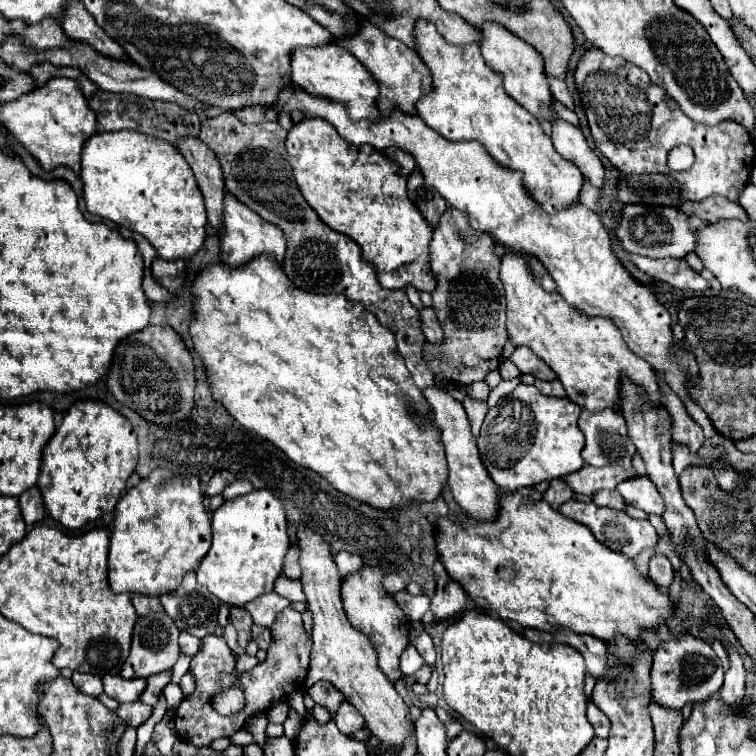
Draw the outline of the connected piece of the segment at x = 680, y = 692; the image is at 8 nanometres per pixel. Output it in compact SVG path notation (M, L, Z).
M682 636L662 642L652 664L652 700L664 708L682 710L686 704L704 704L722 686L722 674L712 676L712 646L704 640Z

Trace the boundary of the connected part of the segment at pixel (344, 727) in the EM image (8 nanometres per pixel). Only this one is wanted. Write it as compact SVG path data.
M346 700L340 704L340 708L338 708L336 716L334 716L334 722L336 722L336 726L340 728L342 734L352 734L352 732L364 728L362 714Z

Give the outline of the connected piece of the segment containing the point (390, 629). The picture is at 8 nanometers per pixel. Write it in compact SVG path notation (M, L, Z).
M366 566L362 572L348 576L342 582L342 604L346 618L350 618L350 624L358 628L362 634L366 634L378 654L378 664L380 670L388 676L390 682L398 682L402 678L402 672L398 668L398 658L408 646L408 618L404 612L398 608L394 598L382 590L380 584L382 572L378 568Z

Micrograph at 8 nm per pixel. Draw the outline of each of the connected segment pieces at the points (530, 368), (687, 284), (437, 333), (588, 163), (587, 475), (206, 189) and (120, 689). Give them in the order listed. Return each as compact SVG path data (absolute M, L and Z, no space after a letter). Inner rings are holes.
M518 346L516 352L510 356L510 360L518 366L518 370L522 374L532 374L540 380L556 380L550 366L546 362L538 360L538 356L534 356L534 352L530 352L530 348L526 348L526 346Z
M630 254L630 260L648 276L658 278L666 284L670 284L672 288L680 288L680 290L692 290L692 292L706 292L710 290L710 282L704 280L696 270L692 270L684 260L652 260L646 256L634 256Z
M424 306L424 308L420 310L420 328L422 328L422 334L426 336L428 342L434 342L434 344L442 342L442 330L440 330L440 326L438 326L436 314L434 314L434 310L428 308L428 306Z
M554 120L552 122L552 144L556 152L564 156L564 160L574 162L580 168L580 172L586 176L586 180L594 188L604 188L604 182L606 182L604 164L600 162L598 152L594 152L588 146L580 128L574 128L572 124L564 120Z
M584 466L578 472L566 474L564 482L570 486L570 490L576 496L594 496L596 492L600 492L604 488L614 490L620 482L624 482L626 478L632 478L634 474L636 474L634 468L630 472L626 472L620 466L602 466L602 468Z
M184 138L178 144L178 150L184 154L186 162L194 170L198 188L206 202L210 226L216 230L218 236L222 236L222 200L226 196L226 184L218 158L198 138Z
M114 674L104 676L102 682L104 682L104 694L108 694L114 700L118 700L120 704L138 700L142 690L146 688L146 680L142 680L142 678L124 680L122 676L114 676Z

